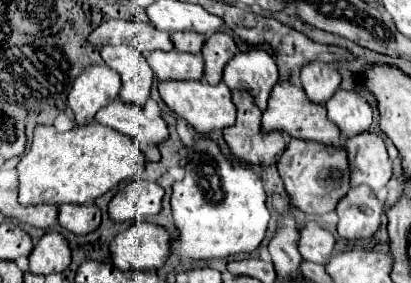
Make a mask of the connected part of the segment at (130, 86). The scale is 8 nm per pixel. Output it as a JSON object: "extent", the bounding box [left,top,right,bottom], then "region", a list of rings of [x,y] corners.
{"extent":[100,45,154,107],"region":[[[108,45],[100,49],[104,63],[122,79],[120,101],[144,107],[150,97],[154,73],[142,53],[128,45]]]}

